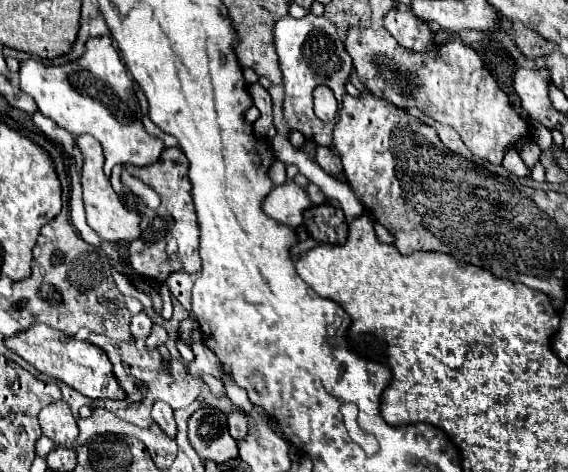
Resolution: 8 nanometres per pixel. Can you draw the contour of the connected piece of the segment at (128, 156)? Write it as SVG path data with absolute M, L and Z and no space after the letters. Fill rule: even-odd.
M109 36L89 38L83 56L59 66L33 58L23 60L19 66L19 90L33 96L39 112L57 126L75 136L91 134L97 138L105 152L107 178L111 178L111 170L117 164L155 164L165 148L159 138L149 136L143 130L139 102L133 96L133 80Z

